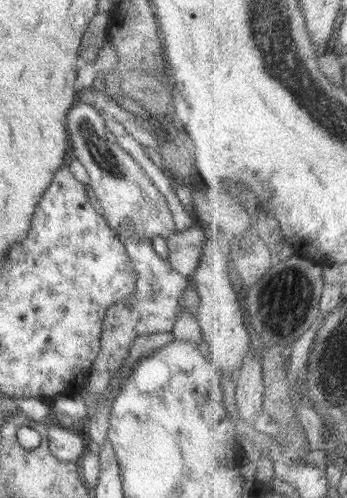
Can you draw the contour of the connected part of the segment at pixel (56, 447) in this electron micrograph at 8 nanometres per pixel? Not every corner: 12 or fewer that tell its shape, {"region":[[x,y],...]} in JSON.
{"region":[[60,424],[48,428],[50,452],[76,462],[86,450],[85,434]]}

